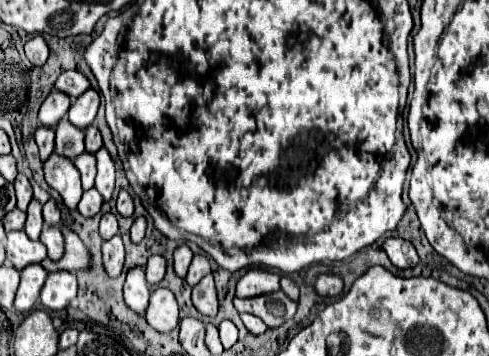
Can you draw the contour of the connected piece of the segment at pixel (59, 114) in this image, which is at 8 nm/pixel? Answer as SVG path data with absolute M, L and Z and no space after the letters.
M52 90L48 94L48 98L42 102L42 108L40 108L40 114L38 114L38 120L42 126L48 126L48 128L54 128L68 112L70 108L70 98L60 94L58 90Z

